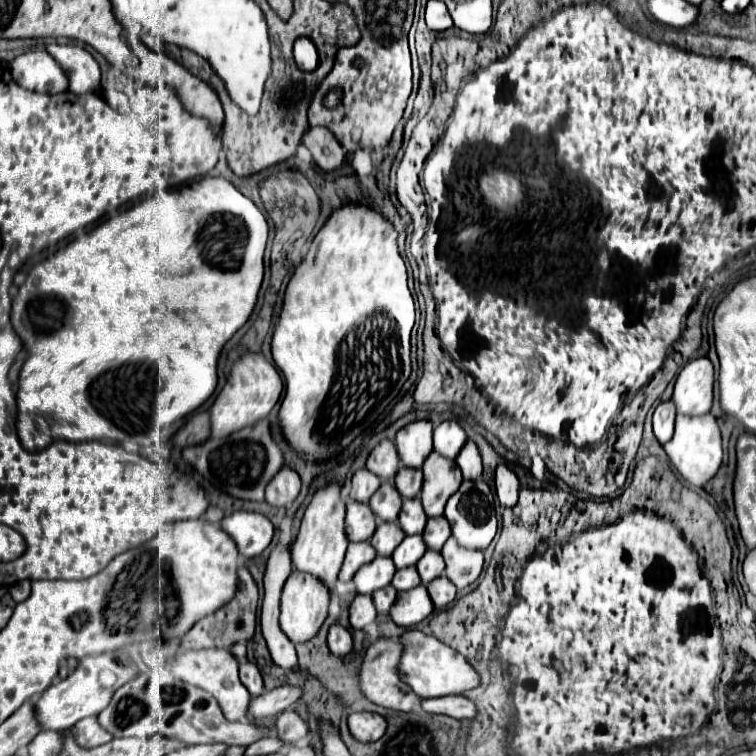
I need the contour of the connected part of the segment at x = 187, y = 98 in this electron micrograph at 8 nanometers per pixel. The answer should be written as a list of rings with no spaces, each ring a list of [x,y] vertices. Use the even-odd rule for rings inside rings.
[[[156,54],[156,56],[162,62],[160,68],[164,70],[164,82],[170,88],[174,88],[180,96],[184,96],[184,102],[182,102],[184,108],[190,114],[212,120],[214,126],[220,126],[224,120],[224,112],[222,112],[222,104],[220,104],[216,92],[212,90],[212,86],[208,86],[204,80],[200,80],[194,74],[190,74],[188,70],[184,70],[172,58],[166,58],[164,54]]]

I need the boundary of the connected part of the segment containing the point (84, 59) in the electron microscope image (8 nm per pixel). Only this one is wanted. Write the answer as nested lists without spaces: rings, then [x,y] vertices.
[[[48,44],[48,54],[66,72],[72,92],[100,92],[100,66],[90,52],[70,44]]]

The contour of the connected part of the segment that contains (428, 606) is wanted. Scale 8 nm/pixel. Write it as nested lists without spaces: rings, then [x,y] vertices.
[[[416,586],[412,590],[406,592],[398,592],[396,602],[390,608],[390,618],[394,620],[394,624],[402,626],[402,628],[410,628],[418,622],[422,622],[424,618],[428,618],[434,610],[434,604],[428,596],[426,586]]]

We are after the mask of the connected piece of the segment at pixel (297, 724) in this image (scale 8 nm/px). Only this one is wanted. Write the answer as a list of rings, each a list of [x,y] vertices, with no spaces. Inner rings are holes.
[[[282,712],[276,722],[276,732],[286,746],[294,746],[298,740],[306,738],[308,726],[296,712]]]

